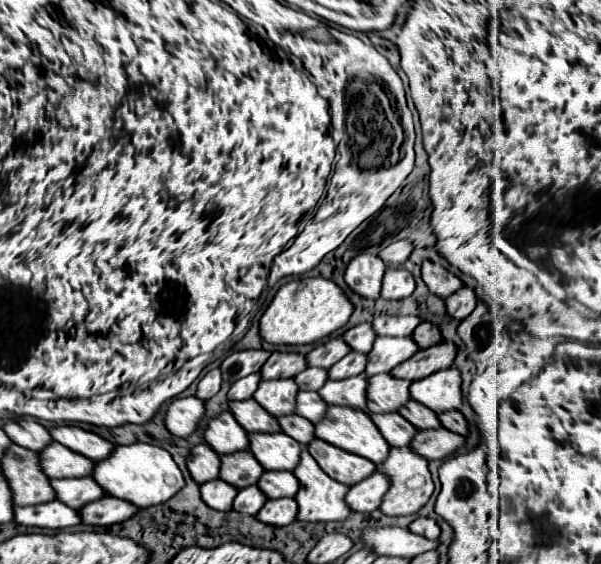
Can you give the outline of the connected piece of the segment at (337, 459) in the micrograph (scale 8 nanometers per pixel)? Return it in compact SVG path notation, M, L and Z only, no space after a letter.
M315 439L309 447L309 453L315 457L319 467L335 481L345 485L357 485L365 477L369 477L375 471L375 463L369 459L363 459L359 455L351 455L347 451L341 451L321 439Z

